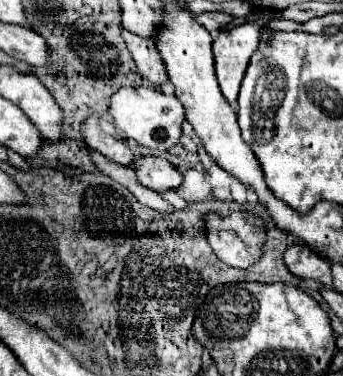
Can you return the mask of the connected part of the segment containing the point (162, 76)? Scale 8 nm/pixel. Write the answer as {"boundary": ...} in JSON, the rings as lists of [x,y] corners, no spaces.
{"boundary":[[[123,30],[123,40],[139,68],[139,74],[153,82],[155,86],[163,84],[163,82],[169,82],[167,78],[167,72],[165,72],[165,66],[159,58],[159,52],[155,48],[155,42],[151,38],[139,38],[137,34],[131,34],[129,30]]]}

